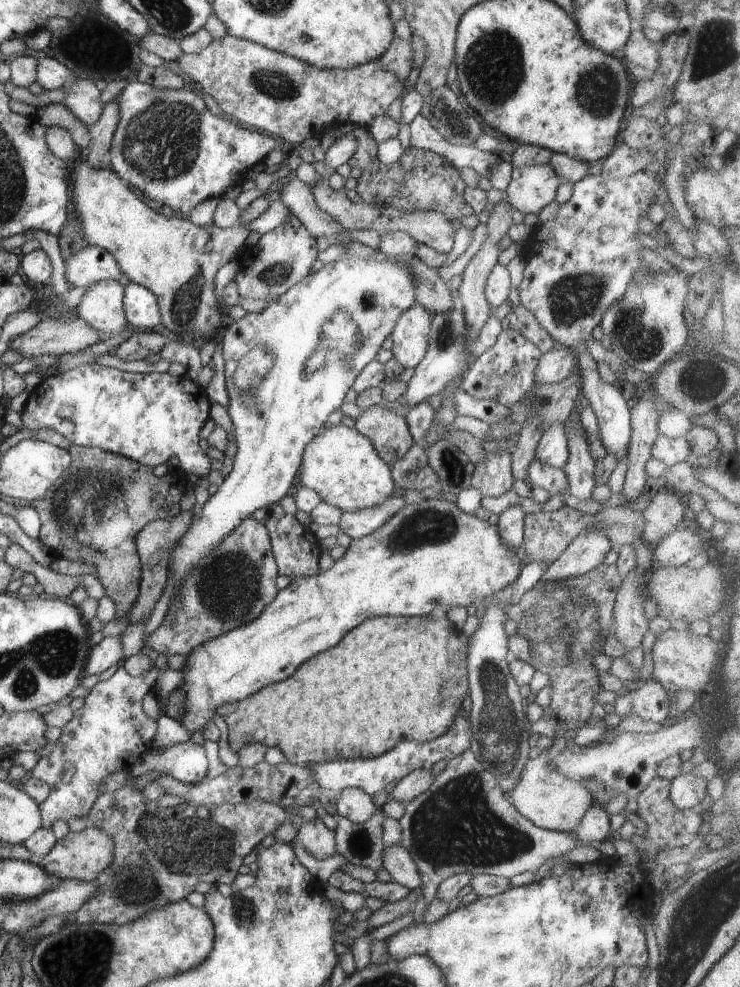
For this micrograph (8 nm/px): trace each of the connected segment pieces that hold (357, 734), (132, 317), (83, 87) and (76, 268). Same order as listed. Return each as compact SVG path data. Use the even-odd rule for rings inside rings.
M435 607L426 616L378 616L370 618L370 620L366 619L366 622L362 622L352 632L348 632L344 636L344 640L340 640L340 644L336 644L334 648L330 648L326 652L320 652L314 658L306 660L306 664L302 664L288 680L269 684L256 694L252 694L252 696L238 702L222 704L216 710L216 713L224 718L228 726L229 748L233 752L238 752L246 744L260 743L267 747L274 746L284 754L288 763L311 766L330 762L331 760L372 759L386 754L388 750L392 750L400 742L430 742L430 740L446 734L446 732L450 731L450 726L454 726L456 716L458 716L458 712L462 708L462 702L468 696L468 666L465 666L465 663L468 656L468 642L470 642L470 637L459 631L454 622L450 621L446 615L448 610L449 607Z
M131 282L125 287L123 309L129 327L133 330L152 331L161 322L156 295L145 286Z
M74 77L72 84L68 85L66 89L64 106L88 128L96 124L104 108L101 91L96 87L96 83L88 79Z
M83 244L64 260L66 280L72 287L86 287L104 280L120 280L123 272L110 252Z

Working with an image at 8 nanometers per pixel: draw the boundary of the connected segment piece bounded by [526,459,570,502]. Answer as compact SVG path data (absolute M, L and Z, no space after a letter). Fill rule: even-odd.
M532 459L526 483L530 488L544 489L550 494L550 497L561 495L564 498L564 502L570 496L567 476L563 469L546 466L540 460Z

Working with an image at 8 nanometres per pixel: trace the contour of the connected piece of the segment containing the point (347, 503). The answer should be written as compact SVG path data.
M342 424L323 428L306 446L298 470L299 485L320 494L321 502L340 508L343 512L356 512L384 504L396 490L391 466L376 454L372 441L354 427Z

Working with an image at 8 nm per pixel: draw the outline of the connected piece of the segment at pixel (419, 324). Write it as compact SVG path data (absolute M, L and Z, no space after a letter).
M414 304L400 316L392 331L392 355L404 369L415 369L428 348L431 314L424 306Z

